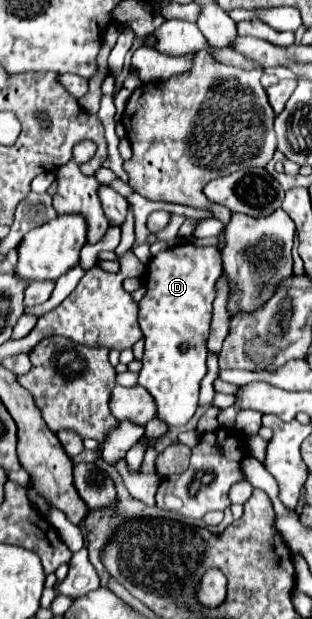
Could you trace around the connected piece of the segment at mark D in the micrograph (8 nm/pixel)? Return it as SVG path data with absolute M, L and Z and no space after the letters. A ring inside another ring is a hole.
M181 242L165 252L153 256L143 272L143 286L147 288L145 296L139 300L139 324L145 336L145 356L143 368L139 372L139 384L153 396L157 404L157 416L169 426L185 426L195 410L199 400L199 382L207 374L207 338L211 324L211 304L215 300L215 284L221 276L221 254L217 246L193 246ZM187 344L183 352L181 346Z

